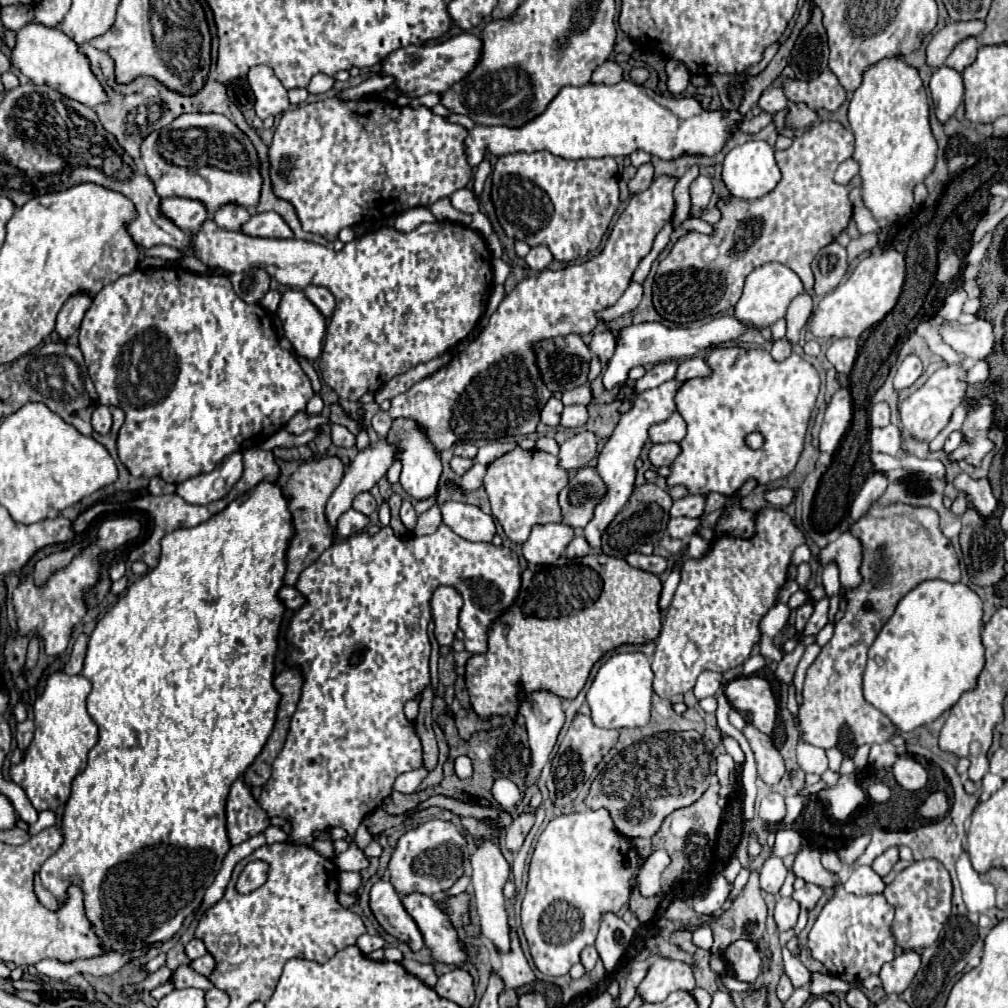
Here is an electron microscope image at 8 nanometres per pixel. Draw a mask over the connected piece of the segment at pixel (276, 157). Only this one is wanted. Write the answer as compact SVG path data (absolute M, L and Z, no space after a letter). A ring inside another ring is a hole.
M333 96L315 104L301 104L283 114L275 128L273 142L269 144L271 186L277 198L295 208L305 232L319 234L333 242L347 226L383 222L411 208L427 208L451 196L451 192L465 188L473 176L463 152L465 138L467 128L433 114L427 106L397 106L379 96L363 96L359 100L341 100Z

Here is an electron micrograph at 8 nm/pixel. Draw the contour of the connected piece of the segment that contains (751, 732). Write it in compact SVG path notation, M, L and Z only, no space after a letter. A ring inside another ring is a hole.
M737 710L729 712L729 722L745 734L745 738L755 754L757 774L767 784L777 784L785 776L785 764L783 764L783 758L779 756L779 750L773 746L771 738L767 734L759 732L753 724L745 722L745 718Z

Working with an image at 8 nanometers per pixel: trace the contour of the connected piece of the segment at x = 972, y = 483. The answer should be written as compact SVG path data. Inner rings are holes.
M961 474L955 480L957 490L967 492L969 502L973 504L973 508L981 514L981 516L991 516L993 510L997 508L997 500L992 493L992 488L989 480L983 478L981 480L972 479L968 474Z

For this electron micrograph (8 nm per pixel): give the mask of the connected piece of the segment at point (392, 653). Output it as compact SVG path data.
M441 524L433 534L421 536L421 538L415 538L415 536L397 538L391 528L381 528L379 534L375 534L375 536L369 536L367 532L359 532L341 542L335 542L327 552L321 554L321 558L315 564L311 564L307 570L303 570L295 588L299 588L299 592L307 598L307 604L295 612L289 632L287 632L289 650L291 650L289 662L303 672L303 680L305 680L303 694L297 704L297 712L291 718L287 742L285 742L281 754L275 758L273 774L271 774L269 782L263 786L263 792L259 796L259 804L261 804L261 808L265 808L265 812L269 816L281 816L281 818L289 818L293 822L293 830L289 834L291 842L311 844L313 830L323 830L323 828L333 828L333 826L343 826L349 834L353 834L357 830L357 826L361 824L361 820L365 818L365 814L369 814L371 810L381 806L381 802L393 792L393 782L399 774L423 768L421 740L417 736L415 724L411 720L407 720L407 716L403 714L403 706L405 706L405 700L415 698L429 684L429 652L431 652L431 648L427 648L427 616L431 616L431 596L437 590L437 584L455 586L457 592L463 596L465 604L461 610L461 630L465 632L465 640L463 640L465 650L469 654L483 654L483 652L487 652L487 632L489 632L491 624L495 624L495 620L499 616L503 616L503 612L507 608L511 608L511 604L515 602L515 596L519 596L519 584L521 584L519 576L521 576L519 558L511 548L463 540L445 524Z

